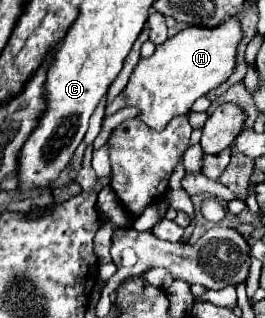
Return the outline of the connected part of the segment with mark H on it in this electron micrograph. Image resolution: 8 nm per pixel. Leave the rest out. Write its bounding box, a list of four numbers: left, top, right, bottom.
[122,17,242,131]

